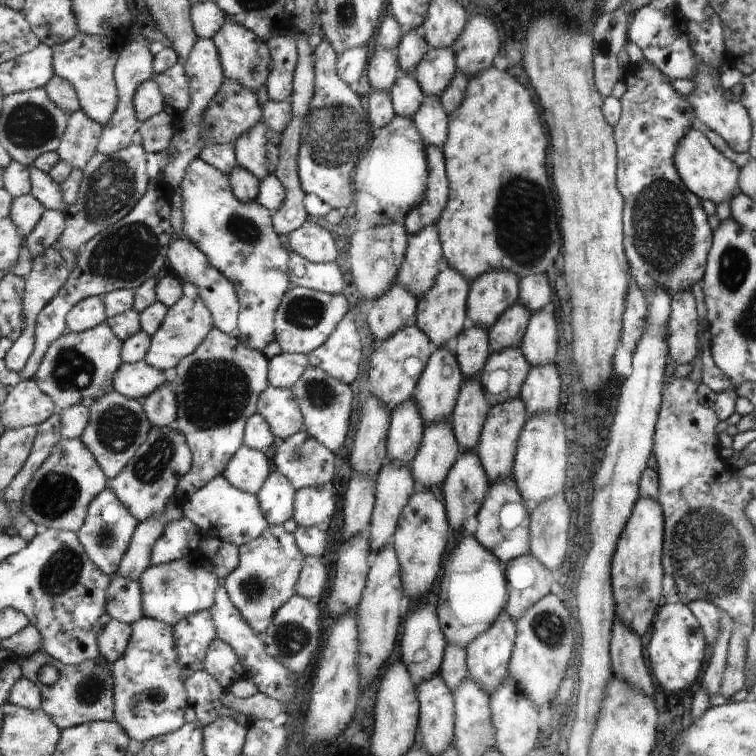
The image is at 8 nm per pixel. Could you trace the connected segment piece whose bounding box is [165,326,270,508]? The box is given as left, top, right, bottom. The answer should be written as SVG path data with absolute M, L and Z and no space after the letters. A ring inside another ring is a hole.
M216 326L207 342L202 344L195 354L188 356L174 369L165 372L179 399L179 418L175 427L186 436L195 454L195 466L180 482L175 495L182 508L186 508L186 504L195 495L227 472L230 458L233 458L244 445L247 419L257 413L260 394L270 385L269 370L270 359L262 351L243 346L238 338L231 338Z

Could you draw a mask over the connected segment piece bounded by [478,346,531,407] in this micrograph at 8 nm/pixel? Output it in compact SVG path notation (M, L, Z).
M518 346L518 348L506 348L502 352L491 352L487 364L484 365L482 374L478 378L479 382L484 385L488 375L493 370L506 370L508 372L508 386L506 386L505 391L498 392L498 394L489 391L484 392L490 407L494 404L508 402L508 400L516 400L520 396L531 370L531 364Z

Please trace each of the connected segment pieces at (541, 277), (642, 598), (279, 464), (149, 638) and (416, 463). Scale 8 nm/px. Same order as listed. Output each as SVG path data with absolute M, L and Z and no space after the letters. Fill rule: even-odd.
M534 274L534 276L526 276L519 280L519 298L520 304L524 304L530 314L540 312L552 296L552 288L548 284L548 276L546 274Z
M639 498L634 512L620 537L611 575L616 599L616 615L640 638L650 628L662 598L664 550L664 513L660 504L652 498Z
M305 429L278 442L274 454L276 471L284 474L296 490L303 487L318 487L333 482L336 470L334 454L308 436Z
M145 617L134 628L131 648L112 670L116 684L115 716L132 739L144 744L181 730L193 714L183 678L185 668L179 656L175 627Z
M451 420L425 426L419 452L410 465L412 478L420 486L441 488L461 452Z

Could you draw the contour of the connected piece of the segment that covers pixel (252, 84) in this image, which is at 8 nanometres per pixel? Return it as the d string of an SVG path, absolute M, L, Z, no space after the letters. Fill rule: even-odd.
M228 20L223 30L212 39L218 44L227 81L236 82L242 87L249 87L249 90L254 93L258 93L259 89L267 84L270 58L264 56L262 60L258 56L258 49L263 41L254 32Z

